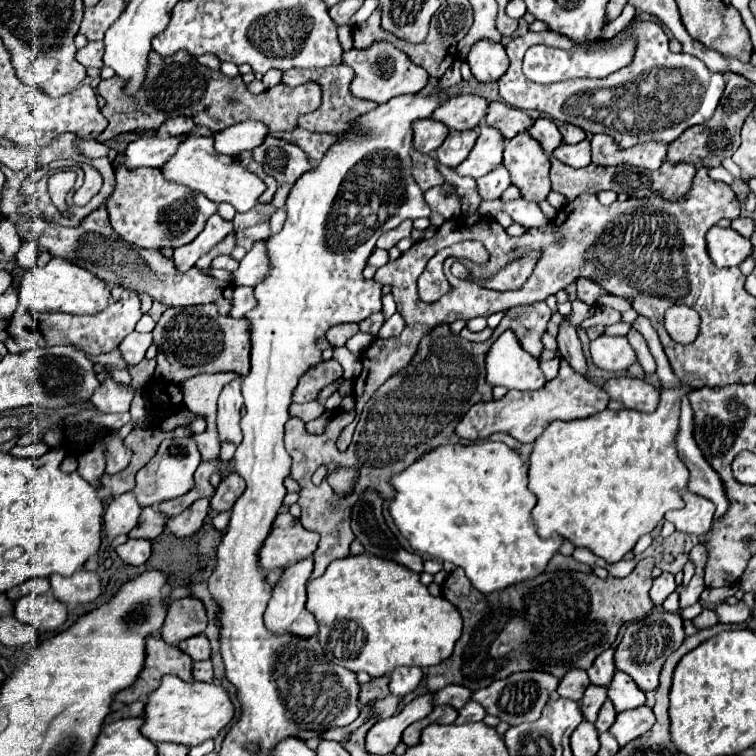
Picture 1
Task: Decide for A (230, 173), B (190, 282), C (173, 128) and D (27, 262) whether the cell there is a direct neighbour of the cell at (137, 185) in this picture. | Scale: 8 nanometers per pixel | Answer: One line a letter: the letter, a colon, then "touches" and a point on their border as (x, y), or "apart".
A: touches (187, 187)
B: touches (123, 238)
C: apart
D: apart

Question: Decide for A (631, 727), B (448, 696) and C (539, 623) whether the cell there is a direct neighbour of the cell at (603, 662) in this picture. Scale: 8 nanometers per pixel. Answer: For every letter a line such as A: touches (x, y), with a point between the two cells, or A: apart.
A: apart
B: apart
C: touches (596, 657)

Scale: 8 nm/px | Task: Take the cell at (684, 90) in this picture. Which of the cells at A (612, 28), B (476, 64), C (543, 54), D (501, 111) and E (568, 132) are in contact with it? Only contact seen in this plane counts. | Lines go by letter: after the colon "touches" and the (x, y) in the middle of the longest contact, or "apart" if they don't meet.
A: touches (621, 30)
B: touches (508, 62)
C: touches (572, 49)
D: touches (513, 106)
E: touches (574, 124)

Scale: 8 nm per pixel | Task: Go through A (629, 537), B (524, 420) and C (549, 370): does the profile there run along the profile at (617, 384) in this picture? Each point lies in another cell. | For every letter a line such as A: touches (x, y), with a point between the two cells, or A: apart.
A: touches (646, 411)
B: touches (606, 392)
C: apart

